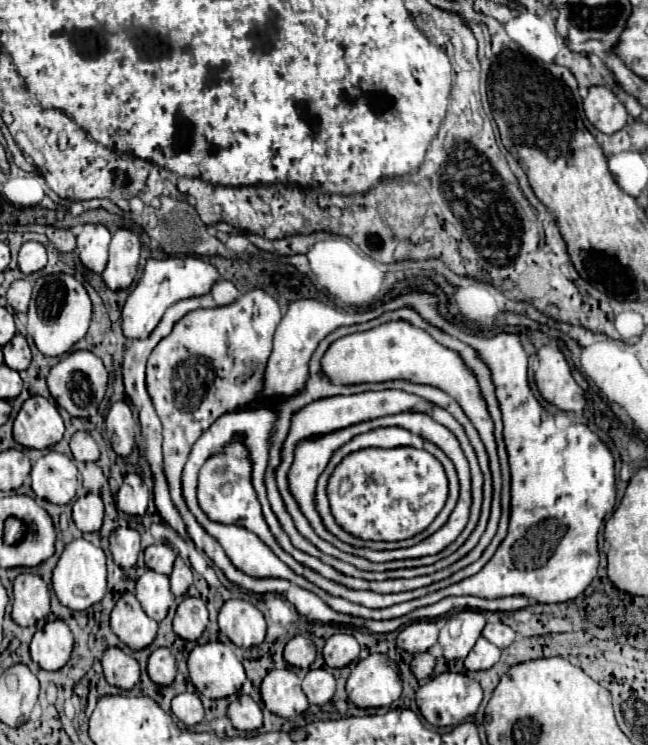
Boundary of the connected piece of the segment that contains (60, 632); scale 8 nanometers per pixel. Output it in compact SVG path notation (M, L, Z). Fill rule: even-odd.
M60 619L44 625L42 631L36 631L30 641L30 657L44 671L62 669L72 653L72 631Z

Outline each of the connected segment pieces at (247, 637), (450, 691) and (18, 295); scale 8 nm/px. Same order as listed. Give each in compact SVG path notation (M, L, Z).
M230 599L222 605L218 627L238 647L260 645L266 637L264 615L244 599Z
M444 671L436 677L432 677L428 683L424 683L416 691L416 703L424 719L436 727L448 727L448 725L458 725L466 717L474 715L482 703L482 687L476 679L468 677L466 673L454 673L454 671Z
M22 279L22 281L14 281L6 293L8 305L16 311L16 313L26 313L28 311L28 303L30 303L30 295L32 295L32 285Z

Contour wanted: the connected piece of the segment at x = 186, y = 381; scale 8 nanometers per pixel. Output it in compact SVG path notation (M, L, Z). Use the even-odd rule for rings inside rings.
M252 289L244 295L240 295L236 301L216 307L216 309L198 309L180 319L174 325L174 331L154 347L148 367L146 367L146 387L150 391L150 397L154 401L154 407L158 411L158 417L164 427L164 471L166 479L170 483L170 495L174 499L174 505L178 507L188 535L192 537L194 545L202 549L216 567L222 569L222 573L236 585L252 591L252 593L278 593L284 595L300 615L306 615L312 621L320 623L346 623L356 627L366 627L374 633L388 633L396 631L410 623L410 619L434 619L440 615L446 615L452 609L478 609L478 611L516 611L528 607L530 599L524 595L512 595L512 597L500 597L500 599L480 599L480 597L446 597L434 605L426 605L420 609L414 609L412 613L390 619L390 621L374 621L374 619L360 619L352 615L344 615L328 607L318 595L286 581L286 579L260 579L246 575L244 571L236 569L220 543L196 521L196 517L190 513L184 497L182 497L182 469L188 459L188 453L194 445L194 441L226 411L232 411L236 407L242 407L258 395L262 389L262 373L268 361L268 355L272 351L272 335L276 325L280 323L280 307L274 297L264 293L262 289Z

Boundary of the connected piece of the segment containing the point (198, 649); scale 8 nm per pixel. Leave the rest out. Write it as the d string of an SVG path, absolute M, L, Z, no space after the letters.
M220 641L196 645L188 655L188 671L194 687L212 699L236 693L246 679L242 663Z

